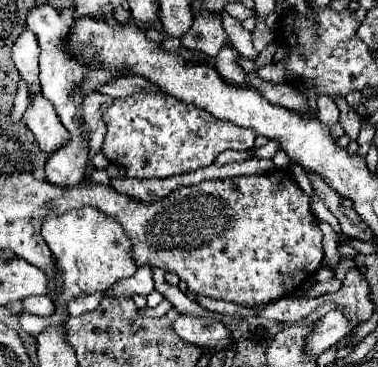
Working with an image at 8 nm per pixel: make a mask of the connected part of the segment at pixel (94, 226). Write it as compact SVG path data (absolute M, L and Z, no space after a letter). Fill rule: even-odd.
M87 206L80 210L68 210L64 214L48 212L44 218L42 226L42 236L52 250L56 258L56 266L62 272L62 300L58 302L58 310L54 316L39 317L23 312L18 318L20 328L32 336L38 336L44 326L54 326L64 322L66 310L64 304L72 296L82 296L82 294L94 294L94 292L104 292L108 290L116 280L120 278L130 278L138 266L130 258L130 240L124 236L124 230L120 224L112 218L106 218L102 212L98 212L93 207Z

